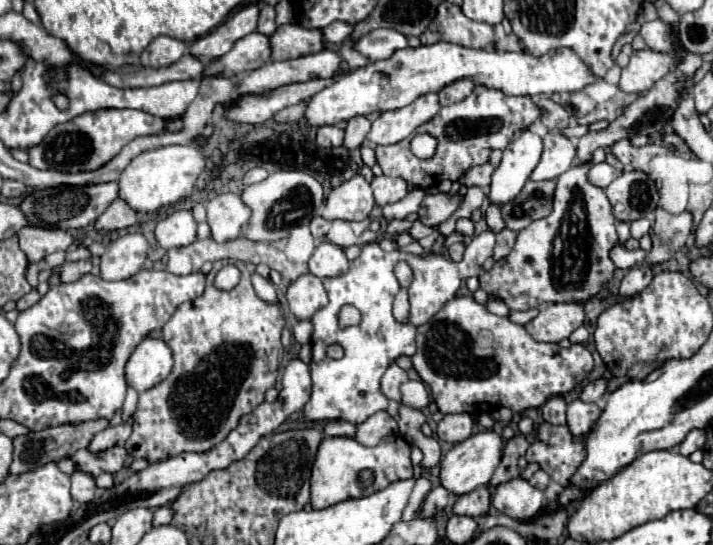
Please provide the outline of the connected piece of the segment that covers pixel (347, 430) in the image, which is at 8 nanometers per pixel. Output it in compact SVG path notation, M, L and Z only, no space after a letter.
M329 420L325 424L325 434L327 436L347 436L347 438L353 438L355 436L355 424L345 422L345 420Z

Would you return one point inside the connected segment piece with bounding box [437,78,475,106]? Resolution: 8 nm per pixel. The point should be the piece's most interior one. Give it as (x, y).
(455, 92)

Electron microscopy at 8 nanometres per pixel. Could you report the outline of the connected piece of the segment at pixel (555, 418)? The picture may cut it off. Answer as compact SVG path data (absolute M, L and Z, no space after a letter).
M555 396L555 398L549 398L545 404L543 404L543 420L553 424L553 426L559 426L559 424L565 424L565 400L561 396Z

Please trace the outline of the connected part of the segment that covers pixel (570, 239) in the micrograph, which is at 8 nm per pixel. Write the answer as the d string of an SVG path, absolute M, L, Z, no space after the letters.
M597 148L591 164L573 166L557 178L551 214L519 230L511 252L479 276L479 288L487 292L487 302L501 300L509 310L531 310L557 302L587 304L613 278L615 264L609 252L619 244L615 216L605 192L587 180L589 166L603 160L605 150Z

